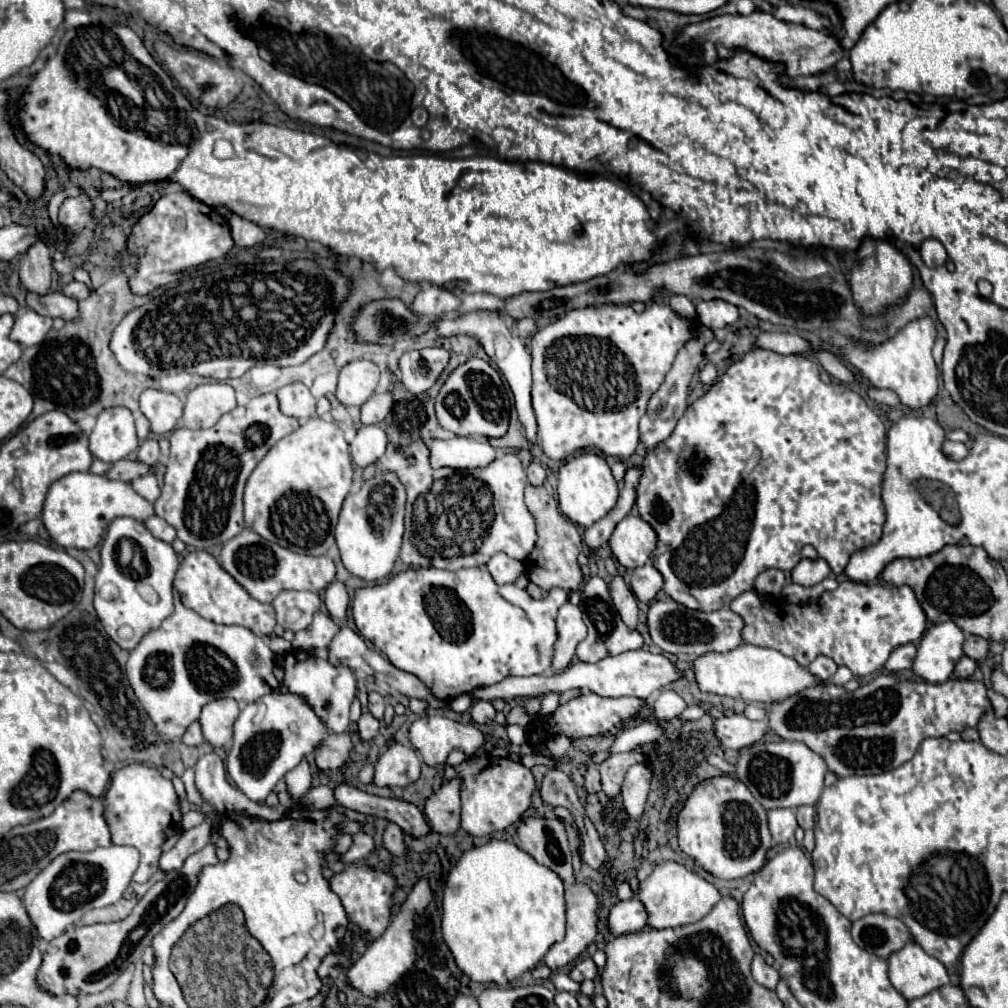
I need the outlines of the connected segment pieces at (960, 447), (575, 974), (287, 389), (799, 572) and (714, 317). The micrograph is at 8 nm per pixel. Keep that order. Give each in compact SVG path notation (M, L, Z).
M945 440L943 446L941 446L941 450L943 450L943 454L947 458L951 458L955 462L959 462L959 460L963 460L967 456L967 448L961 442L949 442L949 440Z
M589 956L581 958L569 972L569 976L575 980L575 982L581 982L581 980L593 980L597 976L597 966L593 964L593 960Z
M287 384L277 392L279 408L283 414L297 420L309 420L317 416L317 402L305 384Z
M803 558L791 570L791 580L795 584L801 584L801 586L813 586L813 584L821 582L823 578L827 578L829 572L831 572L831 568L829 568L829 564L823 558L817 558L817 560Z
M709 300L705 304L697 304L697 314L699 314L699 322L711 330L719 330L729 324L735 324L739 318L737 306L725 300Z

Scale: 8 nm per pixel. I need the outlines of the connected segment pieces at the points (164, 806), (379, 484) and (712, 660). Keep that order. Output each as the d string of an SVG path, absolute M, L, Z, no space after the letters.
M129 764L111 776L111 786L105 796L107 820L111 826L113 844L135 846L141 854L139 868L133 876L135 882L147 882L159 870L161 844L181 830L179 800L171 780L165 780L157 768L145 764Z
M377 472L371 480L365 480L361 490L349 494L343 502L339 522L335 528L335 540L341 552L343 566L361 580L377 582L391 574L401 550L405 516L405 490L397 476Z
M741 644L729 652L707 652L697 656L693 660L693 674L701 692L739 698L745 704L771 704L773 700L785 700L785 696L793 696L793 692L801 692L801 688L809 688L809 684L817 682L817 678L793 658L753 644Z

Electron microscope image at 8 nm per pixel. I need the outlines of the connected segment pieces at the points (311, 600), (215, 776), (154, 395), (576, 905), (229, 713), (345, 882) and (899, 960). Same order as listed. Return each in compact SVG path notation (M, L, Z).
M285 590L273 602L277 612L277 622L291 632L309 628L315 612L321 610L321 604L323 602L319 594L307 590Z
M215 752L203 754L197 760L197 764L195 764L195 784L197 784L199 792L203 794L203 798L219 814L225 814L225 812L231 812L231 810L241 810L241 812L245 812L247 816L253 816L253 818L259 816L261 820L279 820L287 812L281 804L279 806L265 806L265 804L249 800L243 792L233 788L227 782L225 764Z
M149 388L139 396L139 410L151 422L151 432L169 434L183 414L183 404L171 392Z
M573 884L565 892L567 898L567 934L561 942L555 942L543 962L551 970L563 968L573 962L595 938L597 922L597 896L585 884Z
M219 698L203 706L199 724L205 740L213 748L221 748L233 738L233 722L239 716L239 706L233 698Z
M351 864L345 872L339 872L333 876L333 880L329 882L333 892L341 898L349 920L355 922L367 938L375 940L377 936L381 936L381 932L387 928L387 924L391 922L391 896L395 892L395 882L389 874L367 868L365 864Z
M907 942L889 956L889 978L907 1000L925 996L927 992L949 984L945 964L929 956L915 942Z

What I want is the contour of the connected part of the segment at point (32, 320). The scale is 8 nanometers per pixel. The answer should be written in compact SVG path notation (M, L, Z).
M29 310L29 312L25 312L23 316L19 316L15 320L9 338L19 342L23 348L35 346L45 338L45 334L49 332L51 324L53 324L53 320L37 314L35 310Z

